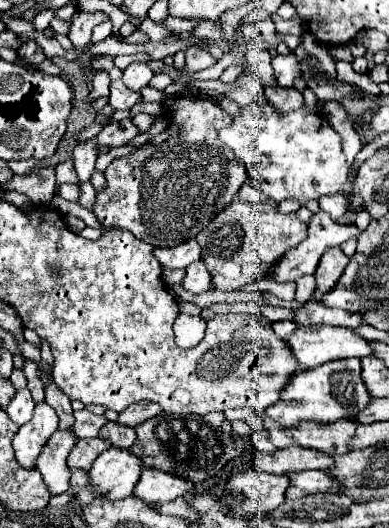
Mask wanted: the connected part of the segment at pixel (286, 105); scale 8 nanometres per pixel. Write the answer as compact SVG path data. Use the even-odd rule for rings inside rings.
M267 85L265 87L265 93L271 101L271 105L281 111L281 113L287 113L287 111L295 111L295 109L301 109L305 105L305 99L303 99L303 93L297 91L295 87L281 87L281 85Z

